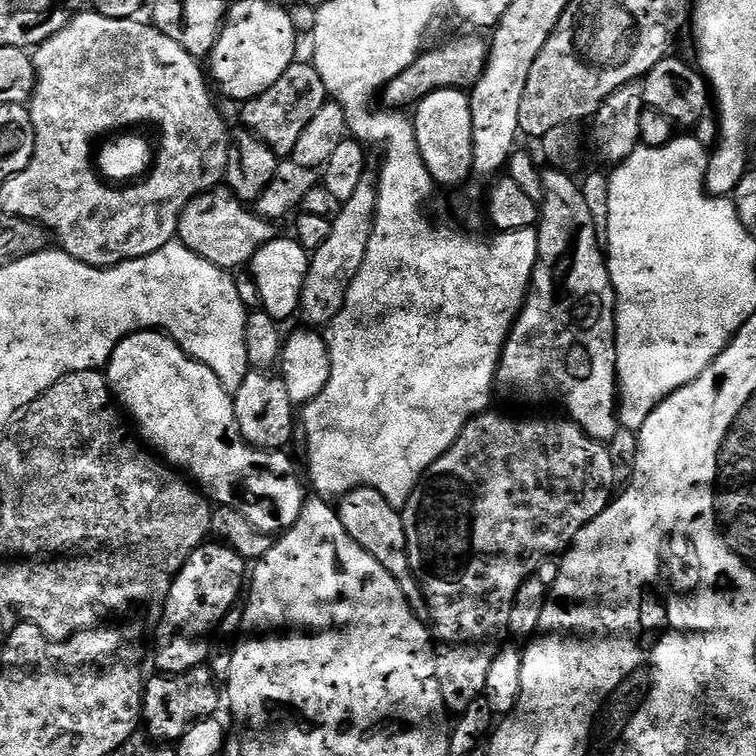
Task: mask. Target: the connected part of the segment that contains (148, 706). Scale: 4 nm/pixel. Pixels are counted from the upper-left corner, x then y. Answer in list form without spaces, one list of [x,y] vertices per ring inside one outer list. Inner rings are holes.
[[[201,666],[177,676],[156,674],[144,685],[142,728],[149,740],[165,746],[175,745],[192,724],[217,715],[222,704],[222,688],[209,667]]]

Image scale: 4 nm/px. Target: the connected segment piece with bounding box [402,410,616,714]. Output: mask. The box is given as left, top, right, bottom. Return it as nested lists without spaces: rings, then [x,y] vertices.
[[[495,410],[481,412],[464,427],[462,434],[458,434],[454,446],[450,446],[450,450],[446,450],[442,458],[438,458],[430,465],[420,485],[404,503],[402,515],[408,539],[408,568],[412,571],[412,577],[416,579],[416,585],[420,587],[428,603],[428,620],[436,649],[436,677],[442,690],[442,702],[449,713],[459,714],[466,711],[470,702],[484,695],[486,674],[490,674],[494,658],[509,639],[510,606],[514,606],[514,594],[518,594],[518,586],[522,586],[522,582],[537,571],[536,567],[543,560],[556,555],[559,557],[567,552],[576,541],[576,535],[590,522],[594,522],[598,514],[605,512],[614,499],[612,487],[616,484],[616,460],[608,449],[611,447],[587,436],[572,419],[563,419],[519,420],[516,416],[503,416]]]

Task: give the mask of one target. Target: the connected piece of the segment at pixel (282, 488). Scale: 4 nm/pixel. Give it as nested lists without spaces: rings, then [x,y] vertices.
[[[155,330],[130,334],[118,342],[114,354],[108,359],[106,375],[108,386],[119,407],[127,413],[130,420],[132,415],[133,425],[136,423],[140,427],[139,435],[143,443],[171,467],[191,477],[199,491],[213,505],[238,510],[238,514],[250,521],[250,526],[269,534],[283,534],[301,520],[306,503],[306,484],[301,469],[300,472],[296,469],[296,464],[287,456],[287,451],[257,450],[247,444],[238,430],[232,405],[233,393],[224,389],[218,374],[214,374],[210,366],[188,356],[171,336]]]

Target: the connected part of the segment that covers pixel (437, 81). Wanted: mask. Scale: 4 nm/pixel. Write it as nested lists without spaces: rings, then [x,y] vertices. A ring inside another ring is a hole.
[[[483,35],[456,36],[448,44],[438,48],[421,51],[416,61],[406,68],[398,78],[394,78],[382,90],[382,104],[388,110],[408,110],[421,100],[443,88],[470,90],[486,70],[489,41]]]

